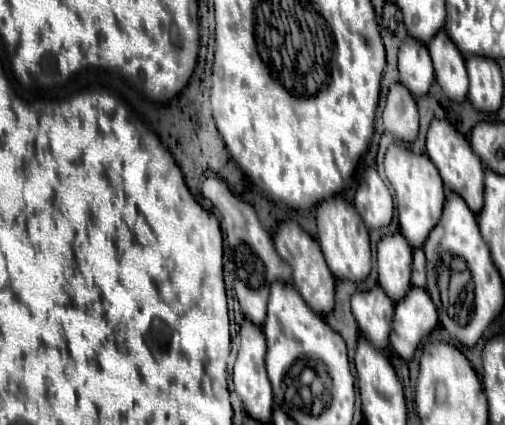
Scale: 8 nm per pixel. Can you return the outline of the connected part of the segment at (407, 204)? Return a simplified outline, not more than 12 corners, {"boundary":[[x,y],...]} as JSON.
{"boundary":[[399,142],[383,166],[401,232],[423,246],[445,186],[427,154]]}

